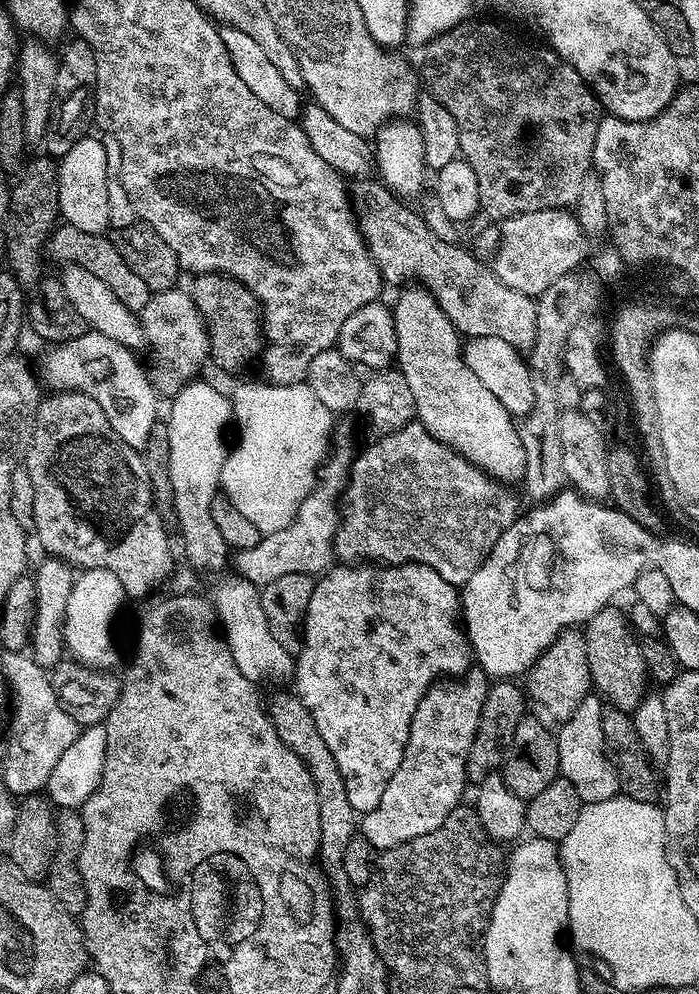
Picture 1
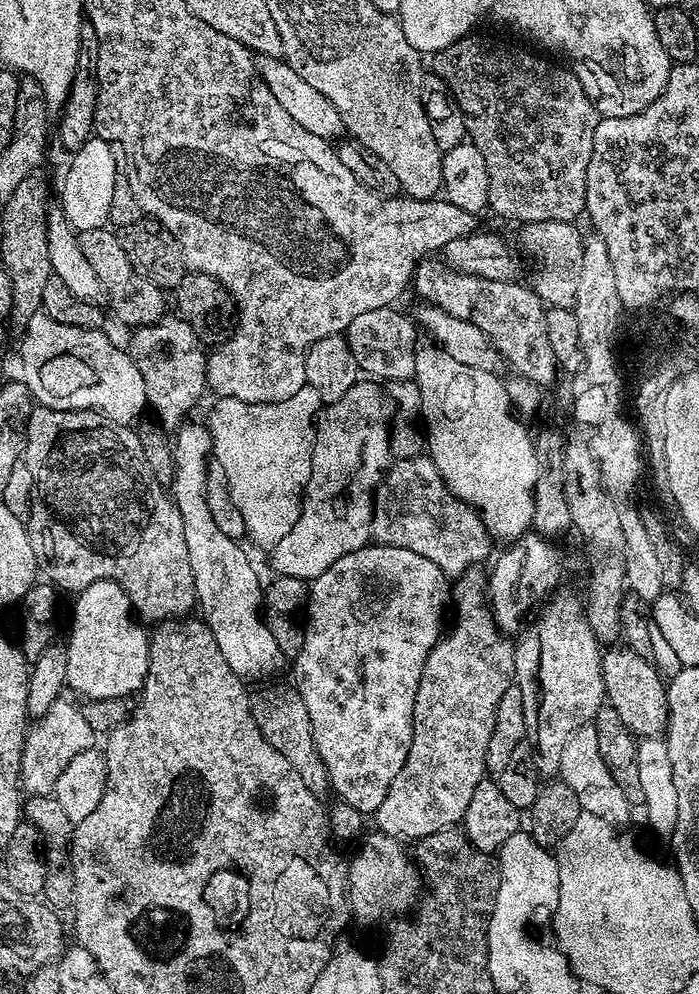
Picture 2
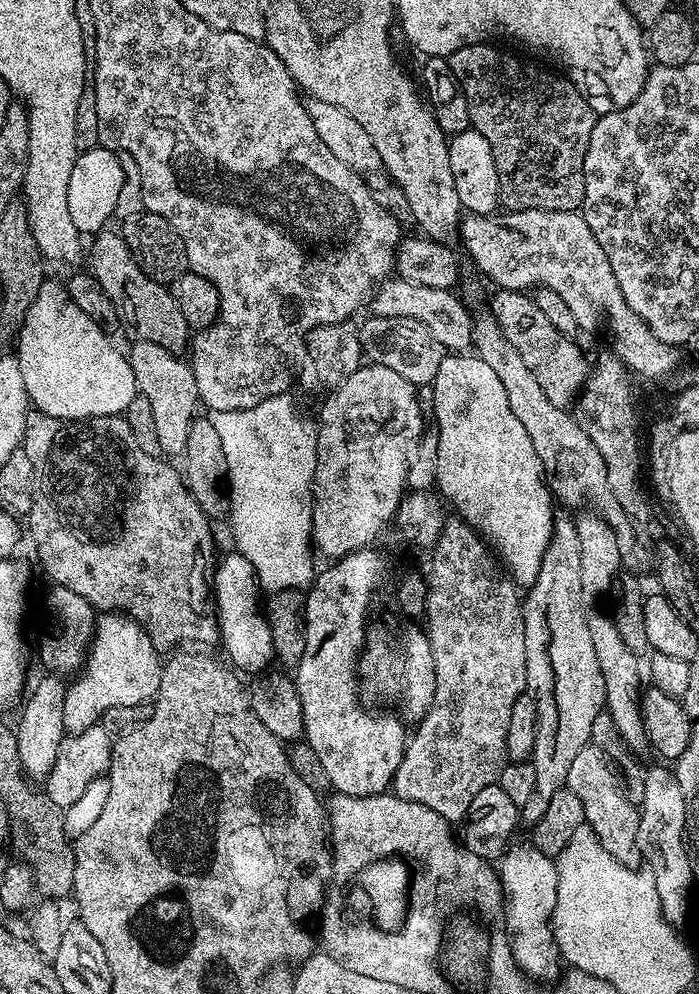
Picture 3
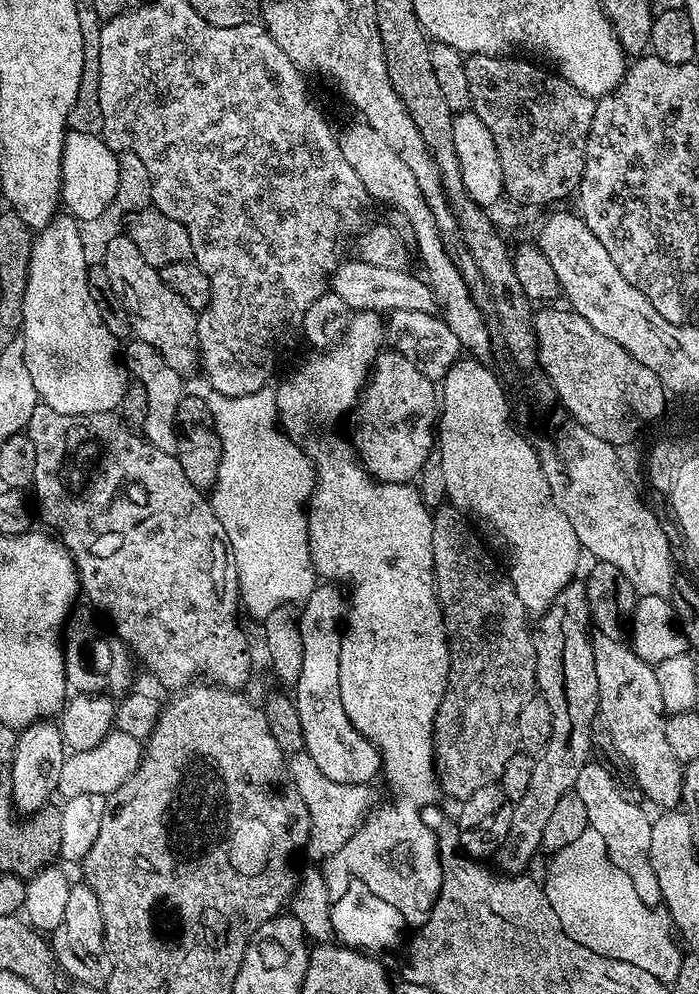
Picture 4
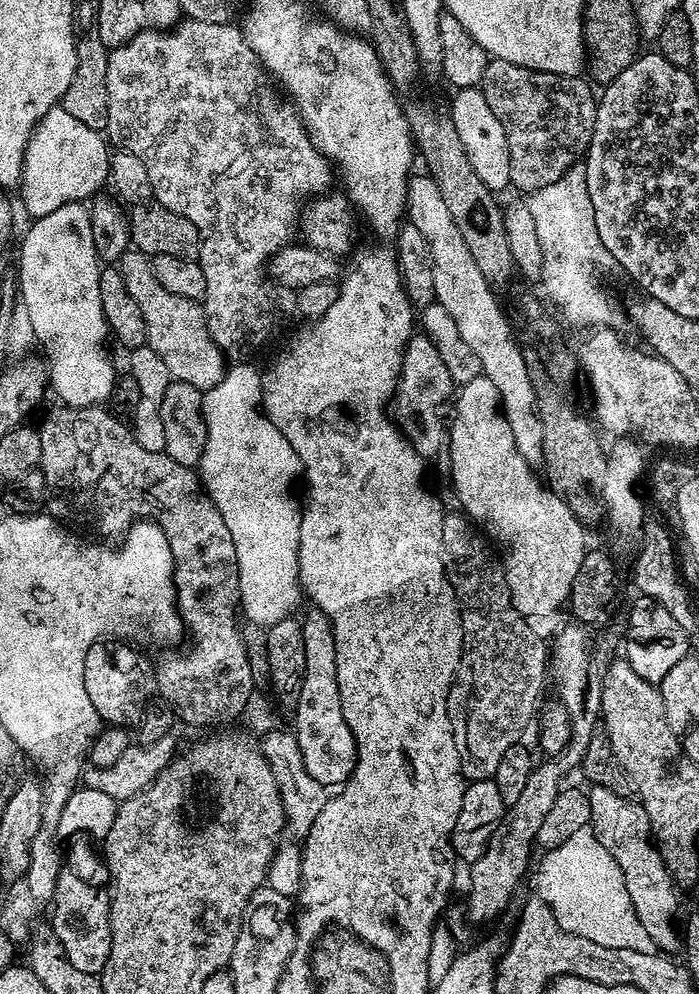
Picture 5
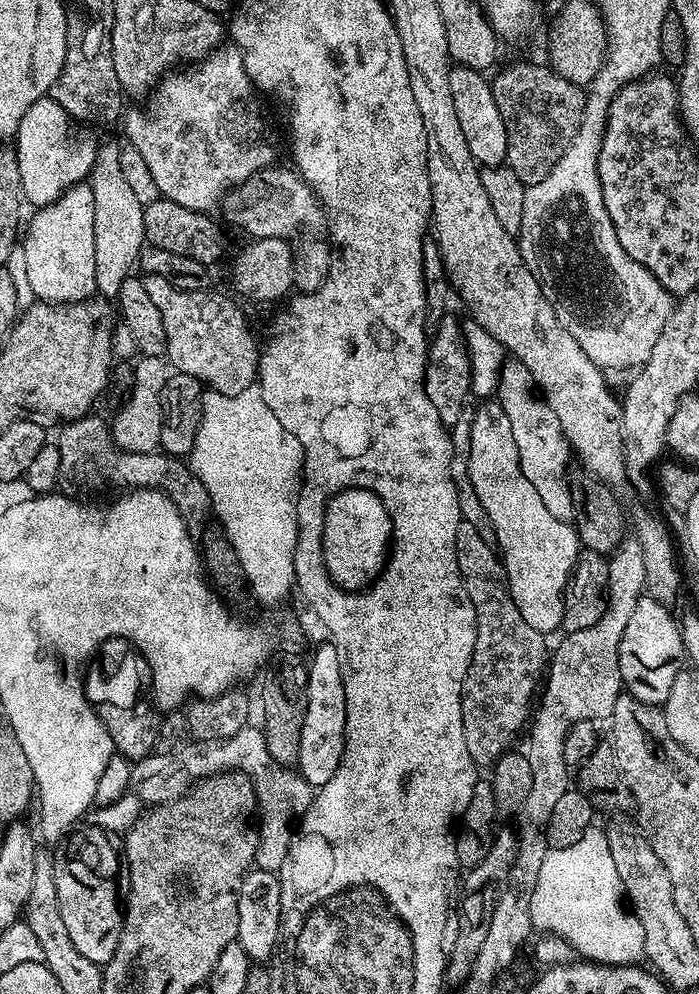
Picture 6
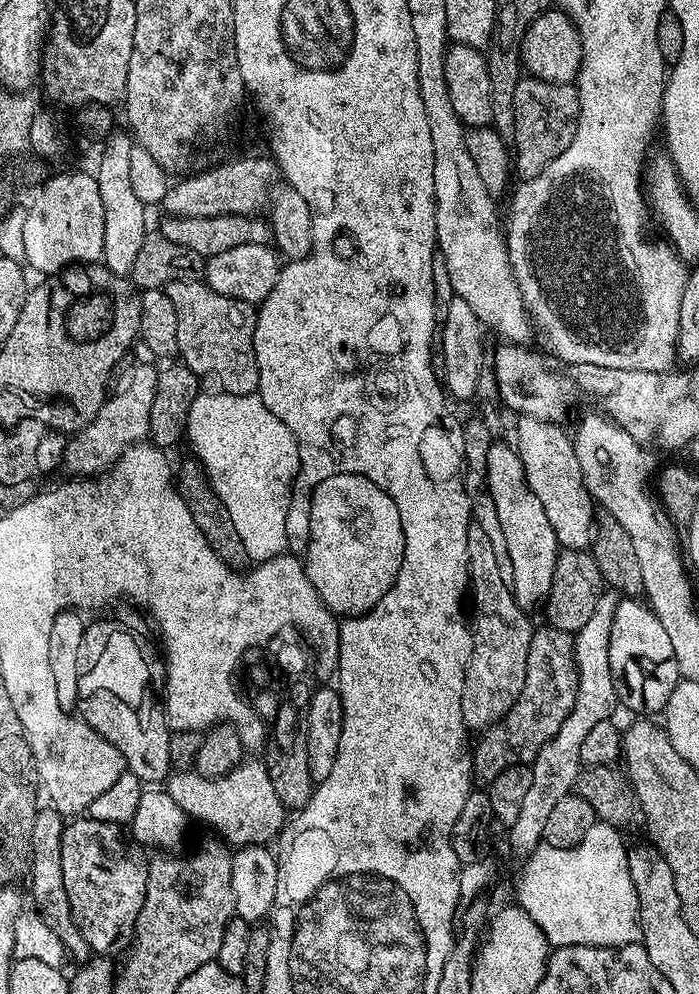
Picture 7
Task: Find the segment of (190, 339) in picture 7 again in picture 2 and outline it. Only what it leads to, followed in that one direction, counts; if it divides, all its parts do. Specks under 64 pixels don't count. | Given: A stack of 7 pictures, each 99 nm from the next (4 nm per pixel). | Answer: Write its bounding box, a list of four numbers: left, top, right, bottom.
[79,227,166,330]

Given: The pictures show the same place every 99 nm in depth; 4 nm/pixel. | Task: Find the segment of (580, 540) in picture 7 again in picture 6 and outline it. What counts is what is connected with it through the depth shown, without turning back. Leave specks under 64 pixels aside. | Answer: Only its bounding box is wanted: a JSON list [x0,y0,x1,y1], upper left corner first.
[494,359,574,521]

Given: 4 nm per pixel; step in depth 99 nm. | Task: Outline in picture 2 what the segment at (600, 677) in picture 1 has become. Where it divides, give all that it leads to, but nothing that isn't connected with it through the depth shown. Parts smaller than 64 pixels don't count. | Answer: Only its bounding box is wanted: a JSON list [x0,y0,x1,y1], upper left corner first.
[602,646,668,738]

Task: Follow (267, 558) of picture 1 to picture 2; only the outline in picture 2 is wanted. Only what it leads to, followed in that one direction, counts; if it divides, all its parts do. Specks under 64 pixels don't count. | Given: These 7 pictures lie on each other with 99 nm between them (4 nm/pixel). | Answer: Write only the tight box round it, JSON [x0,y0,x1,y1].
[270,379,394,582]

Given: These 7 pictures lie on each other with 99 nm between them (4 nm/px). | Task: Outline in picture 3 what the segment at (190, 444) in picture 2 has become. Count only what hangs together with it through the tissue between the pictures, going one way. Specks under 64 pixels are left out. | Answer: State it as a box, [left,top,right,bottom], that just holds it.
[210,550,274,674]

